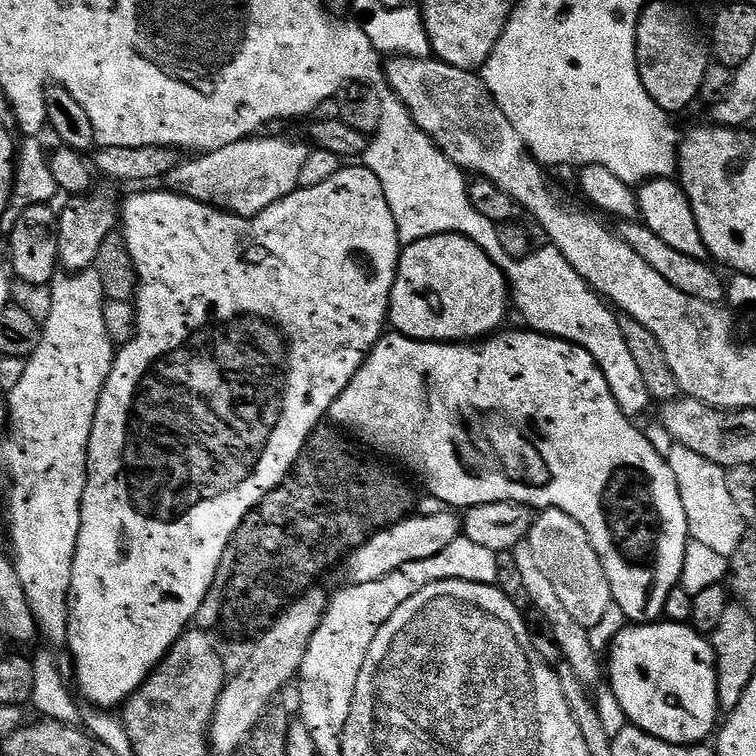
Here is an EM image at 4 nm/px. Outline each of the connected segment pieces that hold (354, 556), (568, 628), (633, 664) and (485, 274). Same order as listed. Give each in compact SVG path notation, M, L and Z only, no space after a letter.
M440 511L444 512L432 512L429 516L413 514L394 526L381 528L380 531L375 532L361 548L347 557L349 576L347 579L359 584L378 582L386 578L386 574L406 566L406 562L418 562L426 558L434 558L434 554L442 554L442 550L446 550L450 542L461 539L462 520L455 511Z
M526 542L513 548L510 553L512 564L516 567L516 576L520 579L520 584L524 587L524 592L528 595L528 600L532 603L531 607L546 617L550 626L554 626L554 638L558 638L560 655L563 663L569 664L574 670L574 674L586 686L596 686L602 680L602 660L596 657L596 648L592 645L593 633L582 626L582 622L577 622L566 610L562 598L554 591L554 586L550 583L550 578L546 578L543 570L538 570L538 562L534 558L534 549Z
M653 622L651 624L629 623L628 628L624 628L612 640L612 653L606 656L606 680L611 684L618 703L625 711L625 718L629 725L638 727L646 734L653 735L654 738L665 740L670 744L682 745L703 745L708 739L707 736L717 731L718 719L721 715L720 703L718 702L718 682L716 681L716 651L712 649L712 641L709 637L701 636L691 623L670 624L667 622Z
M440 233L407 245L400 253L396 277L388 299L387 323L402 336L412 340L433 342L476 342L501 327L504 315L510 312L510 289L504 272L467 236Z

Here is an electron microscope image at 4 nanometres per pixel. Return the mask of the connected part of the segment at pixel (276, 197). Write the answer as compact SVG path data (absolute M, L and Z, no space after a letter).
M263 136L239 140L213 152L185 159L168 172L167 187L180 196L219 208L221 212L230 212L234 216L258 215L300 187L302 166L310 151L309 145L300 140Z

